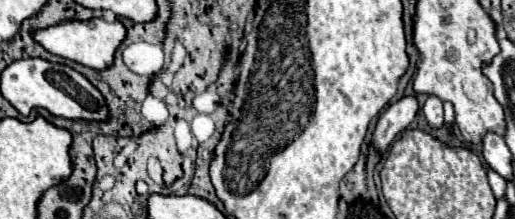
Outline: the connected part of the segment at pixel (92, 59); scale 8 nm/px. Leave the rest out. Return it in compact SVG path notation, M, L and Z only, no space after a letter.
M68 19L68 23L56 23L56 27L46 27L46 29L34 29L30 31L30 35L34 37L36 43L40 43L46 51L60 55L64 59L72 59L76 63L82 63L86 67L92 69L106 69L112 63L114 51L116 47L124 41L126 29L120 21L104 21L104 19L88 19L88 21L80 21L80 19Z

